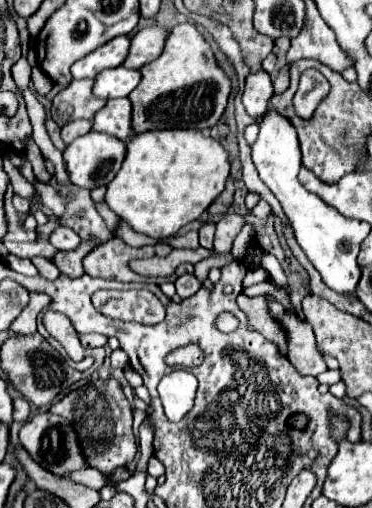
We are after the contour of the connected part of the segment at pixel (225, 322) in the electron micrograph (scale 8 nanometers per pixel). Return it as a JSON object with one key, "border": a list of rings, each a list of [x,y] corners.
{"border":[[[221,312],[221,314],[217,316],[217,320],[215,320],[215,326],[217,326],[217,330],[221,330],[221,332],[233,332],[233,330],[237,330],[239,320],[237,320],[231,312]]]}

